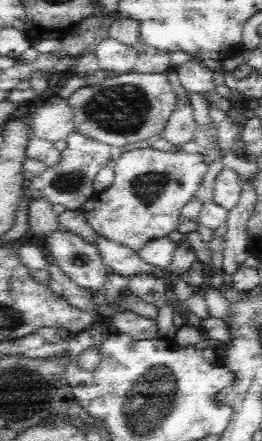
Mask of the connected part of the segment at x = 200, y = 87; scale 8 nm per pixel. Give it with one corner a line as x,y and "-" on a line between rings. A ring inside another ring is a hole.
195,61
184,62
174,67
183,88
190,94
206,96
215,92
219,78
207,66
201,66

